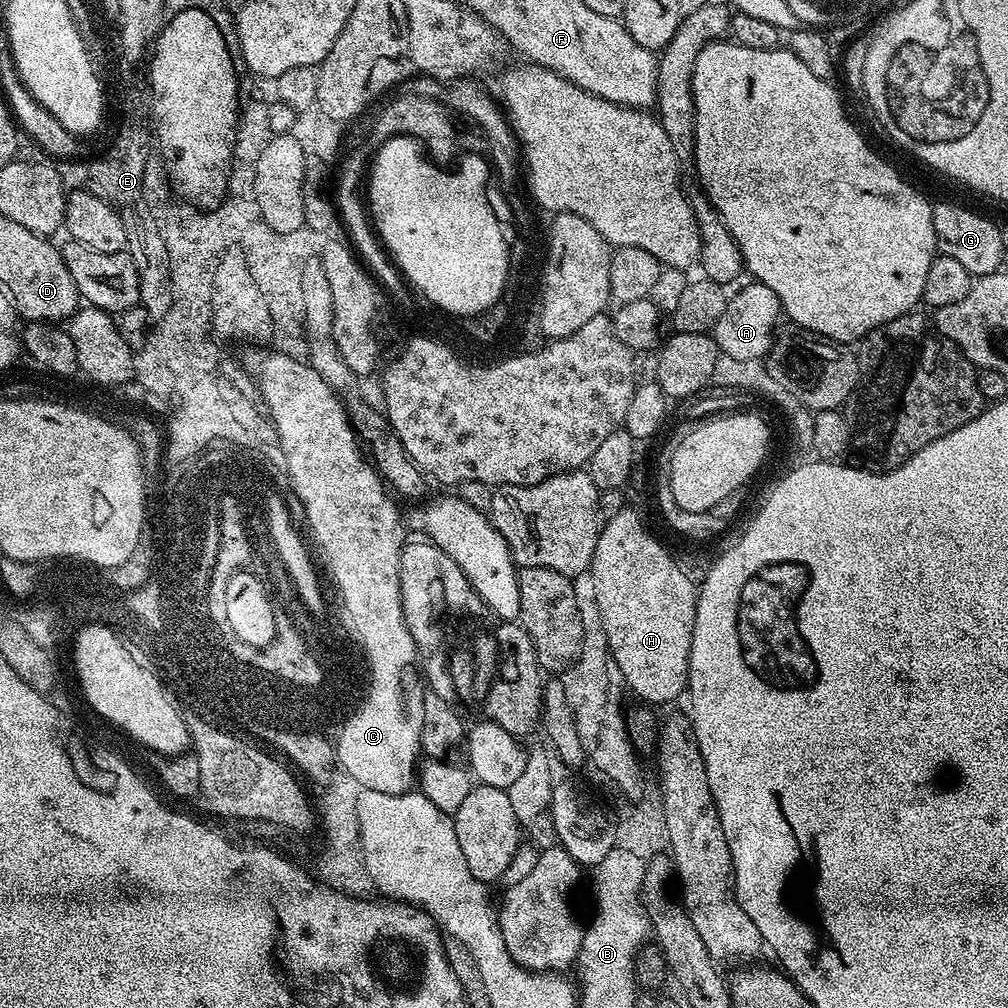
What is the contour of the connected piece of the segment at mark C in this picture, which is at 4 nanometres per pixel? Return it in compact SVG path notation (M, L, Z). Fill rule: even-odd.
M252 346L249 349L249 352L244 356L245 369L243 371L250 377L255 391L258 394L260 391L261 397L259 396L259 399L262 401L268 416L271 417L273 426L277 428L278 448L283 453L288 454L288 469L290 469L292 480L296 480L296 488L300 491L300 496L304 496L304 505L308 508L308 516L312 516L314 539L317 542L317 546L322 549L322 558L330 566L330 574L338 581L340 600L346 602L348 623L352 624L354 630L361 636L364 648L368 648L372 664L376 664L376 684L372 684L372 692L368 695L360 716L353 718L352 724L347 726L344 740L339 742L339 750L344 756L344 765L346 766L346 770L353 772L354 778L358 778L363 785L370 786L370 789L378 790L381 794L402 794L403 792L413 791L414 784L412 784L412 779L415 781L418 776L418 764L417 766L415 764L416 755L420 756L422 752L420 731L422 730L423 722L424 684L422 683L422 676L416 673L416 668L412 665L416 660L416 656L418 656L417 643L413 639L413 633L409 631L404 623L402 612L398 610L397 564L400 560L400 552L406 543L406 536L404 536L404 520L400 517L399 510L396 509L395 502L397 503L397 501L394 499L393 493L386 487L380 473L377 472L375 464L366 455L365 449L356 435L356 429L352 426L349 409L346 407L346 404L344 408L343 402L340 401L343 399L324 381L322 374L318 374L318 370L314 370L311 364L304 360L290 358L284 352L277 352L275 350L265 351L260 346Z

